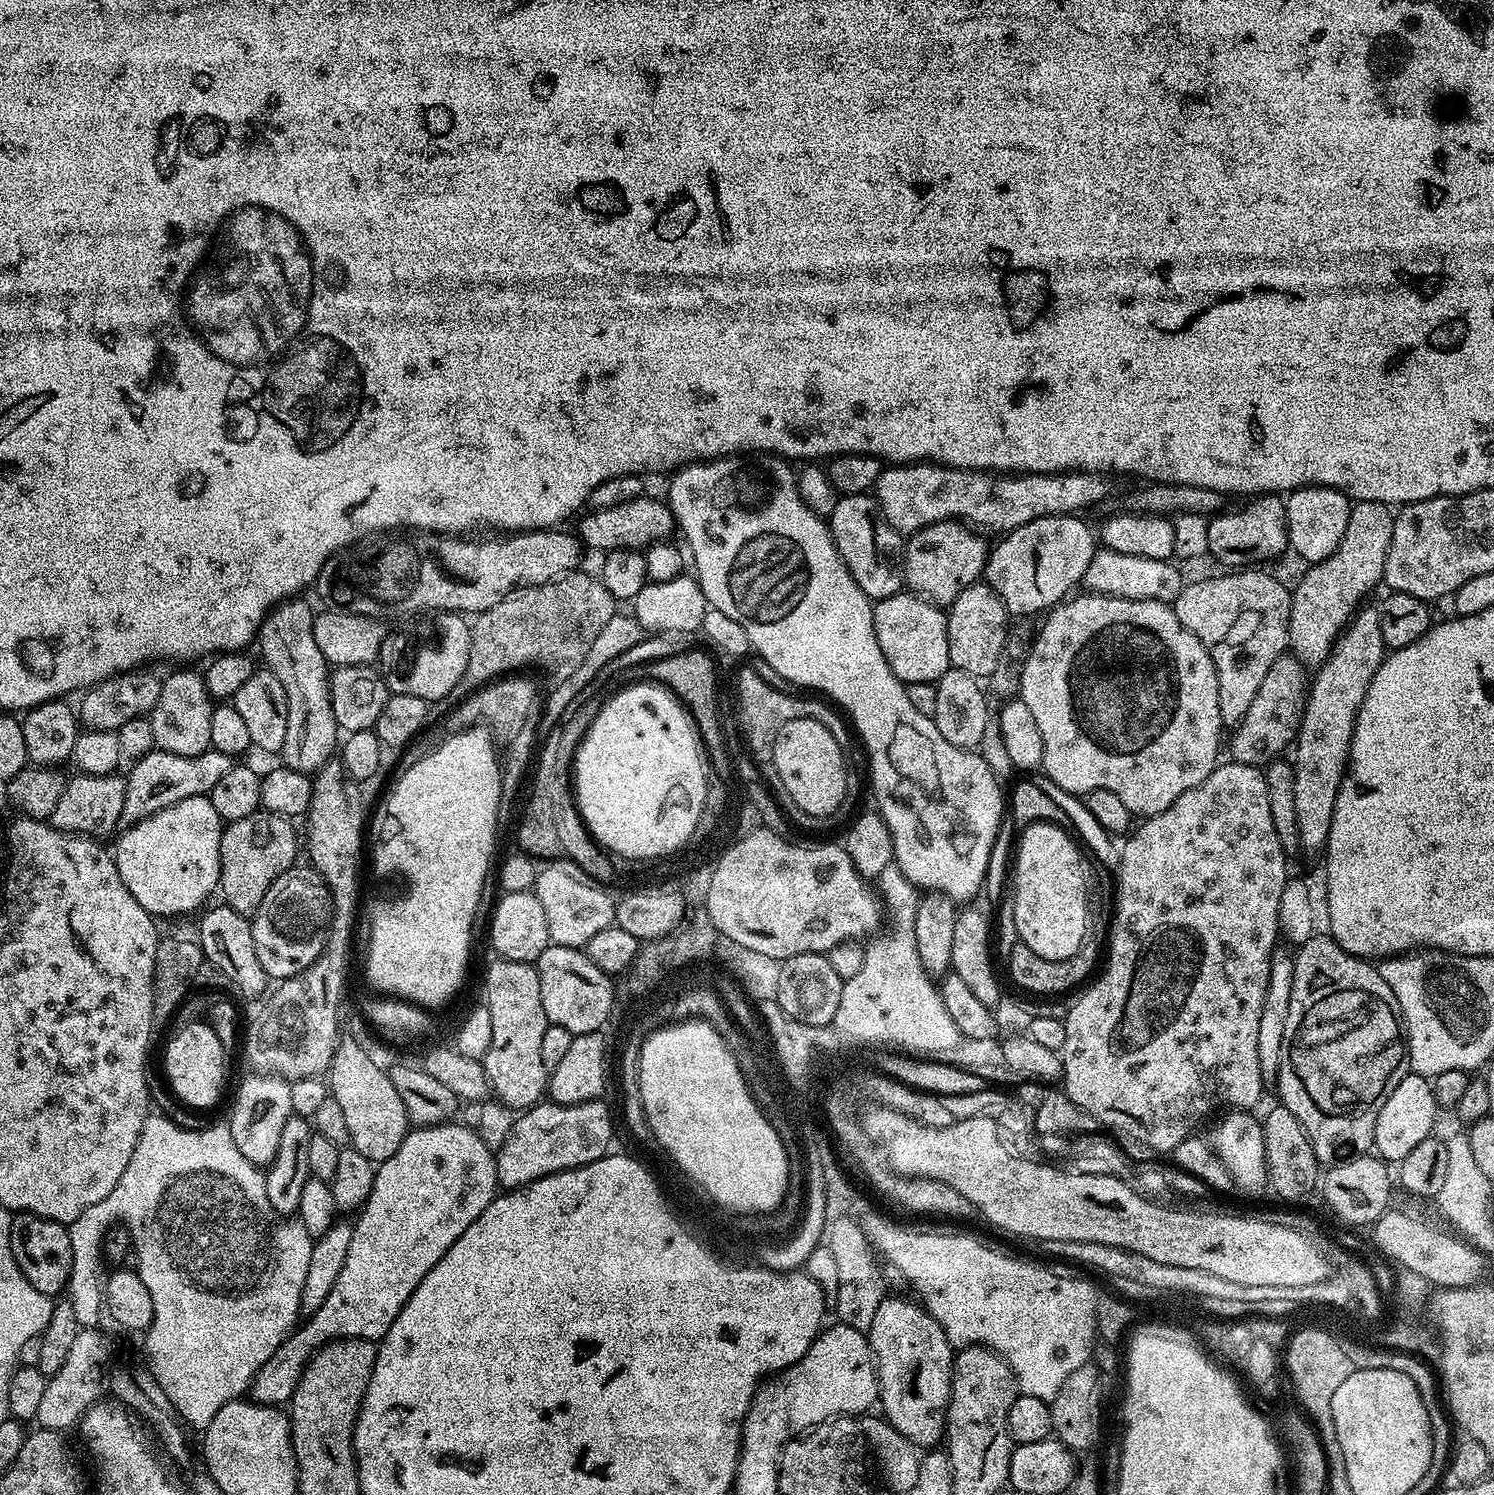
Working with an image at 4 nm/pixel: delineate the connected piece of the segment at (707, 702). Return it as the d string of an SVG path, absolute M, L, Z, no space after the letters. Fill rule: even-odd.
M676 652L673 656L664 656L661 660L652 660L649 664L636 664L616 676L617 689L626 688L629 684L644 681L655 682L668 689L696 721L698 735L706 752L715 752L717 759L723 759L720 752L720 739L717 736L716 721L713 720L712 682L718 677L718 670L704 652Z

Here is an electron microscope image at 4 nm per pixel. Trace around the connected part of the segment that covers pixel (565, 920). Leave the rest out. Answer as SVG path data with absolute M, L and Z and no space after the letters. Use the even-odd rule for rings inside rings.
M548 862L536 873L534 889L538 902L546 914L548 938L551 943L567 948L583 949L594 934L613 927L616 904L607 887L591 880L582 869L567 862Z

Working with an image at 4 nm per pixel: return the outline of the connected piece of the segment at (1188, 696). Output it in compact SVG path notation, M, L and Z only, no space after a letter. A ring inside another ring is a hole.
M1099 594L1083 595L1073 595L1065 599L1043 617L1044 625L1037 630L1024 665L1021 663L1018 668L1019 699L1024 700L1026 706L1030 706L1030 711L1034 713L1034 722L1038 722L1038 734L1042 734L1044 751L1042 772L1064 791L1083 794L1090 790L1110 790L1118 794L1118 798L1122 798L1126 810L1130 810L1133 817L1157 816L1171 806L1174 798L1201 784L1218 766L1216 755L1222 752L1222 740L1220 744L1222 725L1218 710L1218 674L1214 670L1214 662L1204 644L1198 642L1198 638L1194 638L1194 634L1190 634L1190 630L1186 630L1182 622L1178 622L1175 611L1165 601L1131 600L1121 596Z

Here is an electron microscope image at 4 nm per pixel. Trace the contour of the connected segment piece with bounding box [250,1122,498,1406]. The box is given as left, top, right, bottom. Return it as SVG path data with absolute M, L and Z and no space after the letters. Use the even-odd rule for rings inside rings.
M463 1122L416 1126L409 1131L397 1152L376 1168L374 1186L352 1224L346 1262L342 1262L342 1270L338 1270L338 1279L330 1289L330 1294L326 1294L326 1302L322 1302L316 1312L311 1313L289 1334L282 1346L274 1350L274 1354L270 1354L270 1358L266 1358L266 1362L262 1362L254 1374L250 1396L257 1405L287 1405L302 1378L304 1368L325 1344L345 1338L373 1342L383 1340L394 1318L398 1318L402 1306L406 1306L410 1294L414 1294L418 1282L426 1278L429 1270L463 1234L466 1226L470 1226L470 1222L474 1222L474 1218L478 1218L478 1214L482 1214L482 1210L486 1210L486 1206L490 1206L492 1199L498 1195L496 1157L480 1134L477 1129Z

